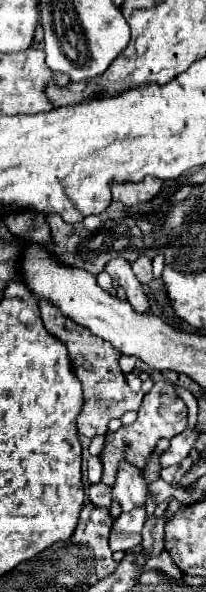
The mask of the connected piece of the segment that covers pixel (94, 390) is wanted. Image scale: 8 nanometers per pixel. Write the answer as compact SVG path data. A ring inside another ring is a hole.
M39 301L39 309L41 309L41 319L43 319L47 331L67 345L69 355L75 365L75 373L77 373L79 381L83 383L85 407L83 407L81 415L77 417L79 433L85 437L95 437L95 435L107 433L107 423L111 419L119 419L121 413L125 413L125 411L137 411L143 401L143 393L133 393L129 389L129 385L125 381L125 373L119 367L121 353L105 339L89 333L85 327L73 323L65 315L61 315L61 311L57 307L53 307L51 303Z

